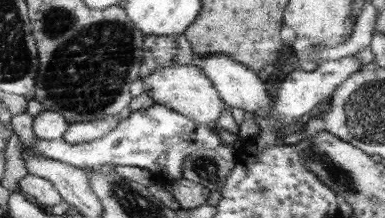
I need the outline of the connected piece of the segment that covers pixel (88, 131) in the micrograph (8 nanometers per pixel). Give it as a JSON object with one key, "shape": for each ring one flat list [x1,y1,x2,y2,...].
{"shape":[[119,115,102,117,100,120,73,122,68,124,62,138,73,144,89,143,111,133,119,122]]}

